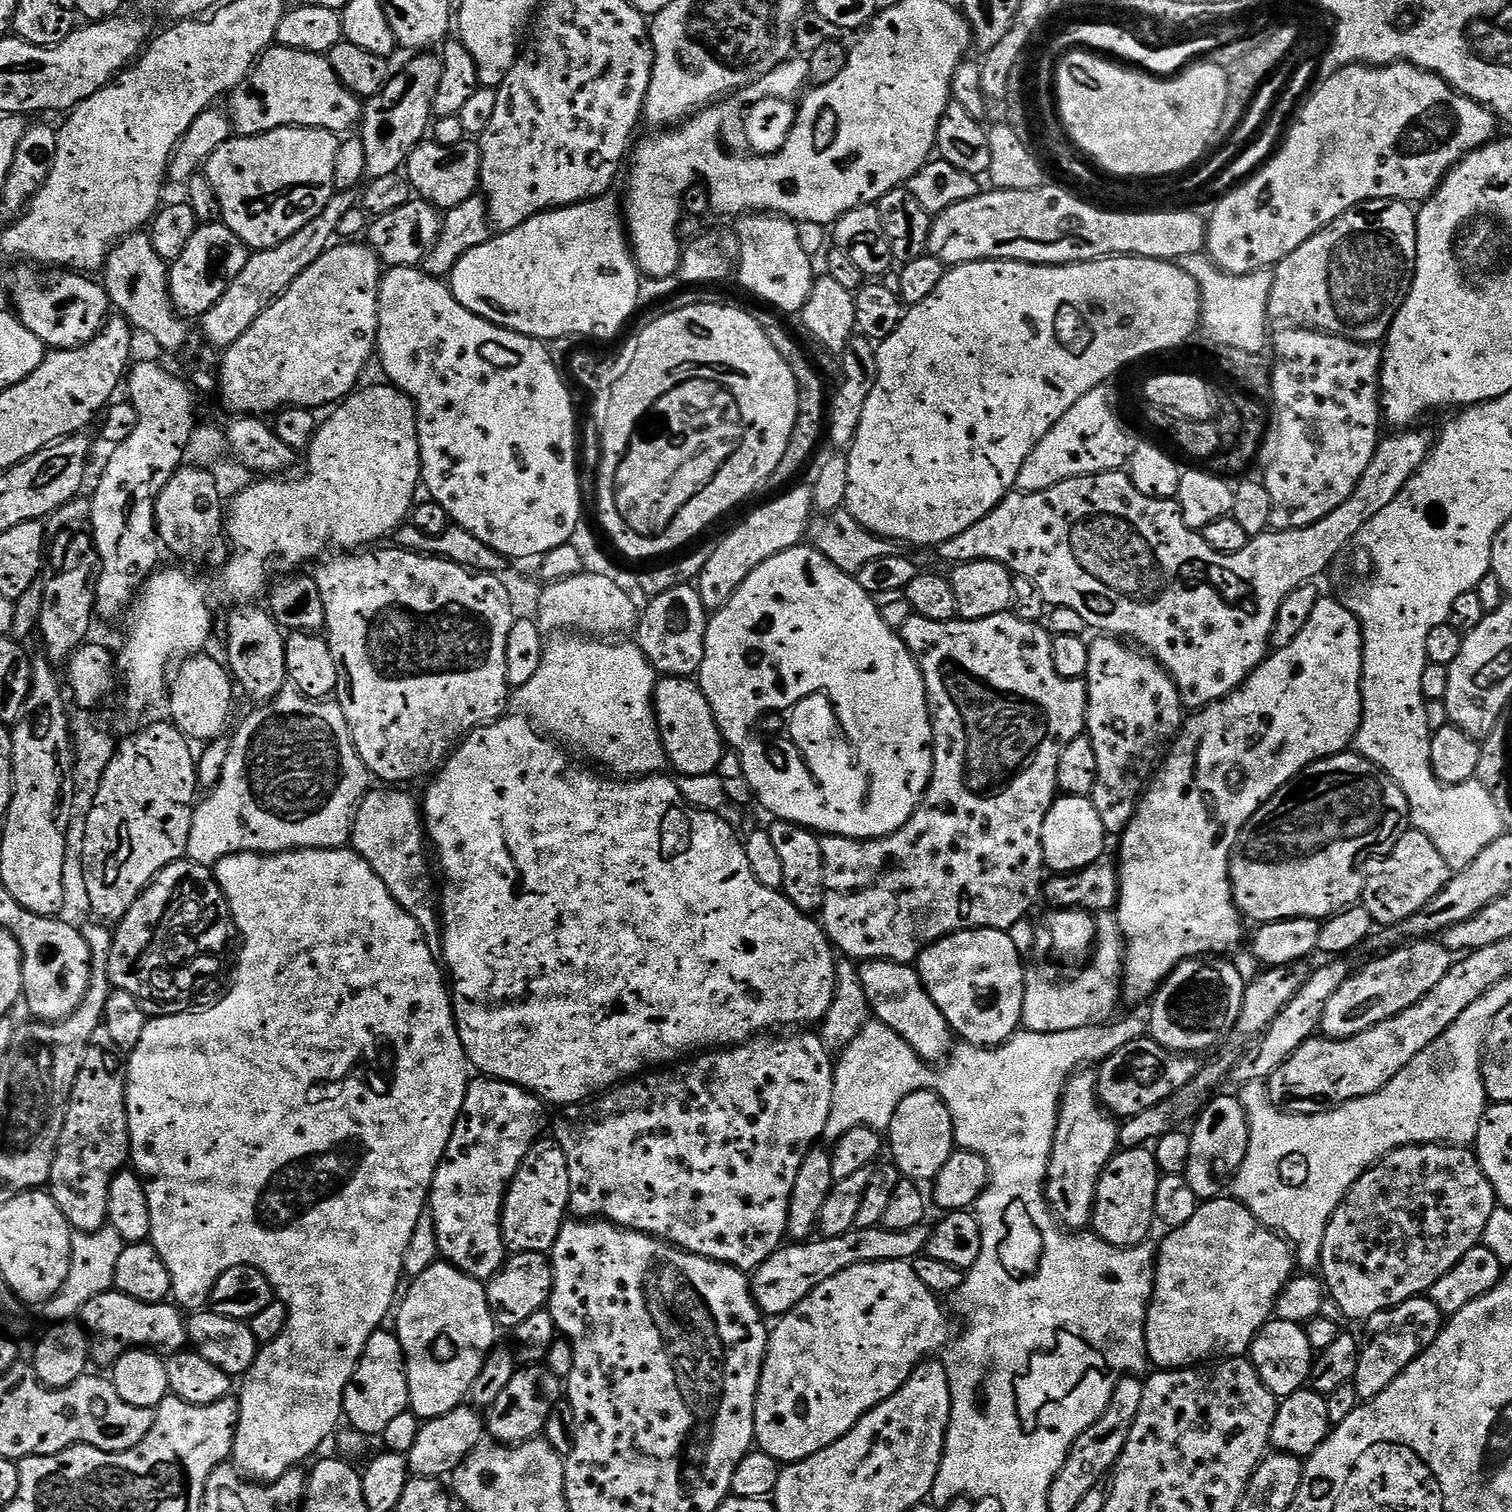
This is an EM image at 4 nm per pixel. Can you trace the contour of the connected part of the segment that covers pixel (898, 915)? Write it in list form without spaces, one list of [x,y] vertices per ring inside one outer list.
[[[1006,611],[981,620],[957,618],[934,622],[930,618],[914,614],[898,630],[920,665],[928,691],[928,712],[932,716],[932,780],[910,822],[906,822],[906,826],[902,826],[894,834],[881,836],[879,840],[855,840],[845,836],[825,835],[820,841],[824,859],[822,927],[833,945],[841,953],[844,951],[843,955],[853,962],[889,960],[895,964],[915,965],[922,950],[929,948],[943,936],[965,932],[967,928],[1012,929],[1019,920],[1029,915],[1028,911],[1035,906],[1036,899],[1041,899],[1046,879],[1042,826],[1046,822],[1046,814],[1058,798],[1058,758],[1062,758],[1062,750],[1066,750],[1066,746],[1070,746],[1070,742],[1074,742],[1074,738],[1078,738],[1086,728],[1088,686],[1083,679],[1067,680],[1058,674],[1058,670],[1054,670],[1052,636],[1043,623],[1031,624],[1020,616],[1012,615],[1011,611]]]

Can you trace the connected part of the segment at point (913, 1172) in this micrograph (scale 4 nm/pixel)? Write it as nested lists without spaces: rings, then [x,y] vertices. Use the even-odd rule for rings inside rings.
[[[912,1092],[901,1102],[886,1129],[886,1148],[892,1151],[891,1163],[895,1164],[903,1179],[917,1182],[936,1179],[938,1170],[946,1166],[946,1158],[957,1151],[950,1110],[946,1110],[946,1102],[942,1102],[937,1092]]]

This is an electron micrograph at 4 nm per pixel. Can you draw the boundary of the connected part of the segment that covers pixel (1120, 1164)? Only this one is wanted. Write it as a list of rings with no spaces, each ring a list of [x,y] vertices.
[[[1151,1147],[1126,1148],[1117,1151],[1104,1168],[1096,1187],[1096,1201],[1092,1207],[1091,1231],[1119,1248],[1132,1248],[1149,1239],[1152,1224],[1157,1223],[1154,1194],[1158,1194],[1160,1168]]]

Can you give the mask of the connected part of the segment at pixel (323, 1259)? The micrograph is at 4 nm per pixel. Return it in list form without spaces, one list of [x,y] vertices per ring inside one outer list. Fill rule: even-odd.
[[[348,846],[295,848],[292,852],[239,852],[219,860],[214,865],[214,875],[228,900],[232,921],[242,941],[240,963],[234,969],[228,993],[219,997],[211,1008],[150,1019],[134,994],[112,988],[106,998],[102,1027],[110,1030],[110,1038],[126,1054],[132,1054],[141,1044],[140,1061],[134,1072],[134,1096],[140,1101],[137,1104],[135,1101],[134,1110],[128,1114],[132,1143],[130,1164],[144,1181],[146,1202],[150,1206],[150,1243],[169,1271],[175,1303],[184,1310],[203,1309],[214,1290],[214,1282],[230,1266],[249,1264],[270,1278],[275,1299],[282,1301],[288,1311],[286,1330],[257,1351],[256,1361],[242,1377],[244,1385],[240,1392],[238,1388],[240,1417],[231,1455],[235,1467],[247,1479],[271,1482],[299,1469],[307,1456],[315,1457],[315,1452],[327,1440],[329,1443],[341,1423],[344,1391],[362,1350],[366,1350],[370,1334],[381,1331],[383,1324],[380,1323],[387,1316],[389,1319],[397,1303],[406,1246],[410,1243],[410,1234],[414,1234],[414,1226],[418,1226],[418,1218],[426,1210],[434,1174],[444,1160],[450,1134],[454,1134],[470,1083],[470,1065],[456,1029],[450,984],[437,953],[430,950],[422,926],[394,902],[390,890],[386,890],[386,882],[370,870],[366,858]]]

